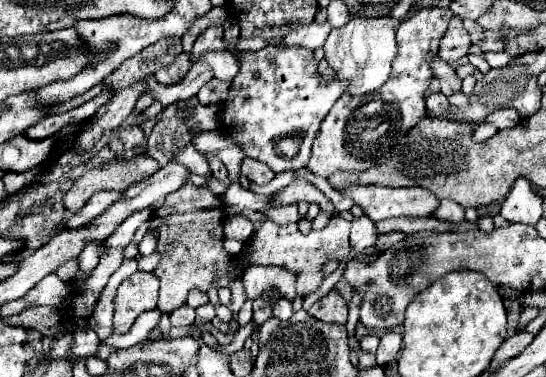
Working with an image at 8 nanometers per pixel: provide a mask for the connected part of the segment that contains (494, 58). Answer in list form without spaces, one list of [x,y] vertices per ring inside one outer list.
[[[484,53],[482,55],[488,63],[490,63],[490,67],[494,67],[494,69],[500,69],[500,67],[504,67],[504,65],[508,65],[510,61],[512,61],[512,57],[508,55],[508,53]]]

